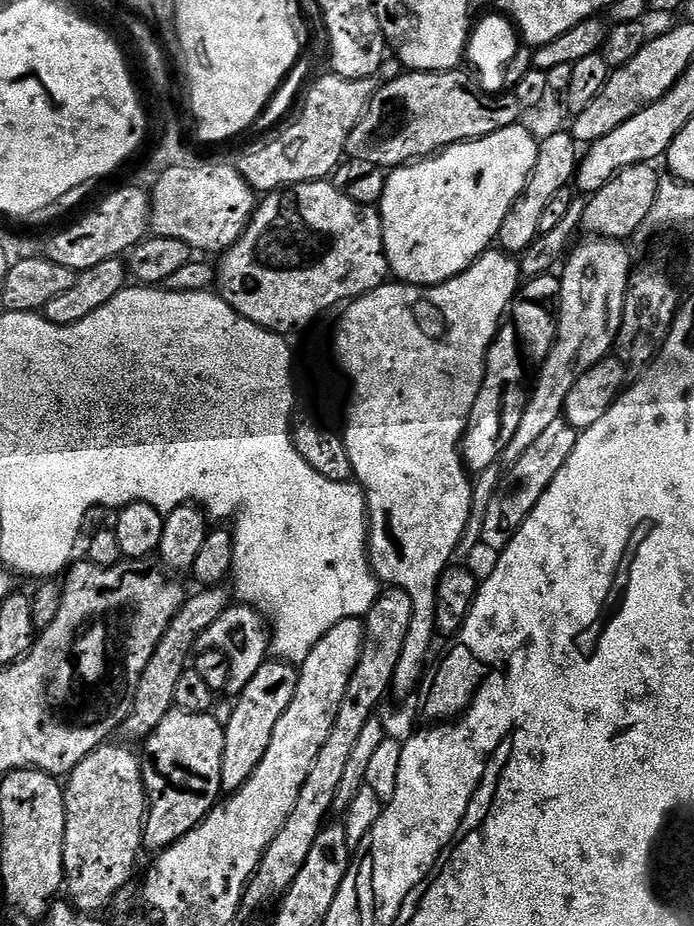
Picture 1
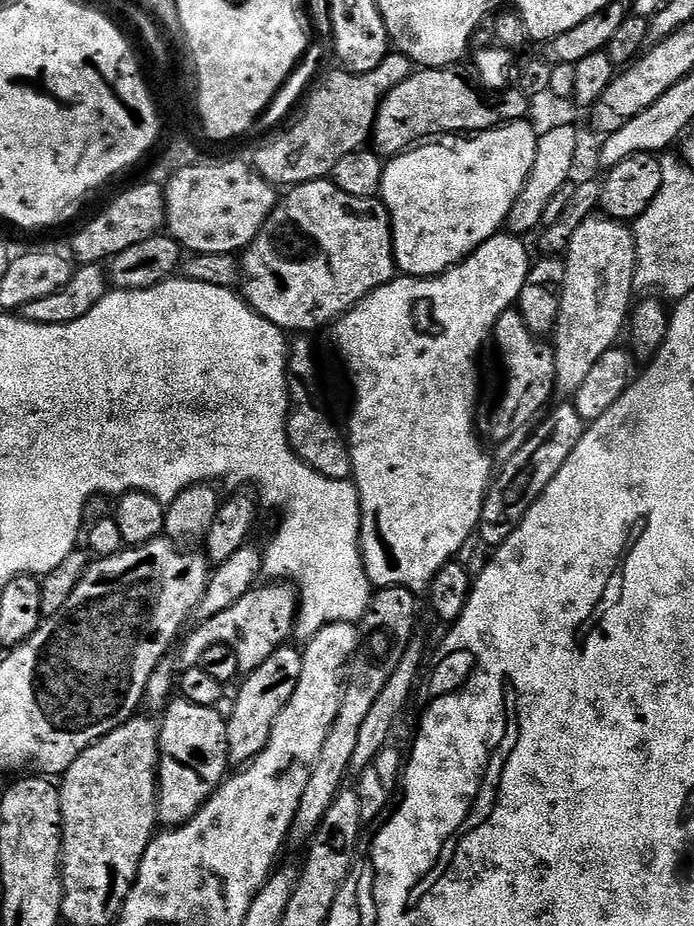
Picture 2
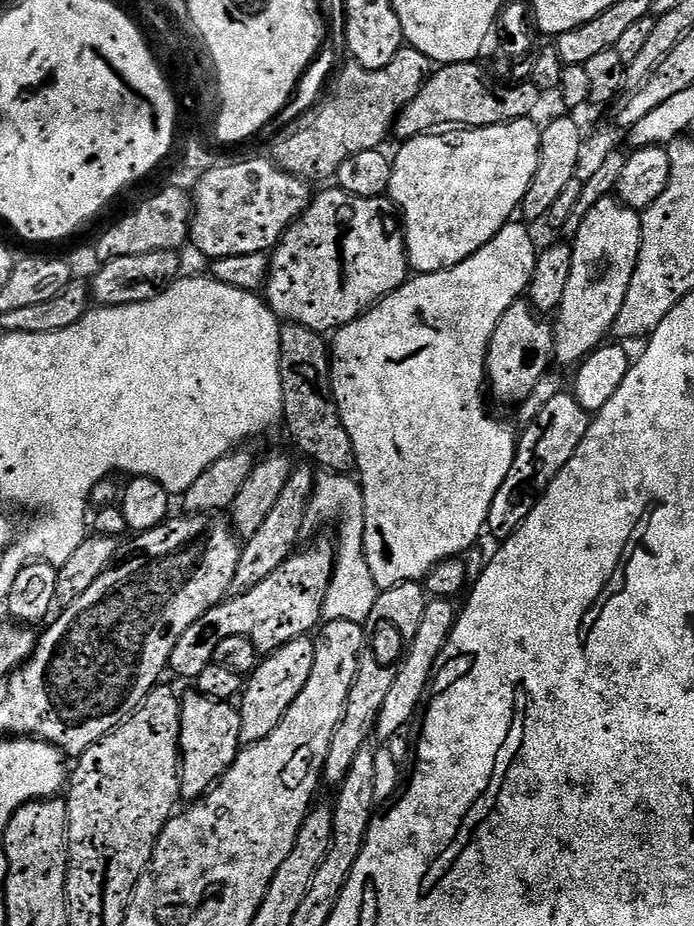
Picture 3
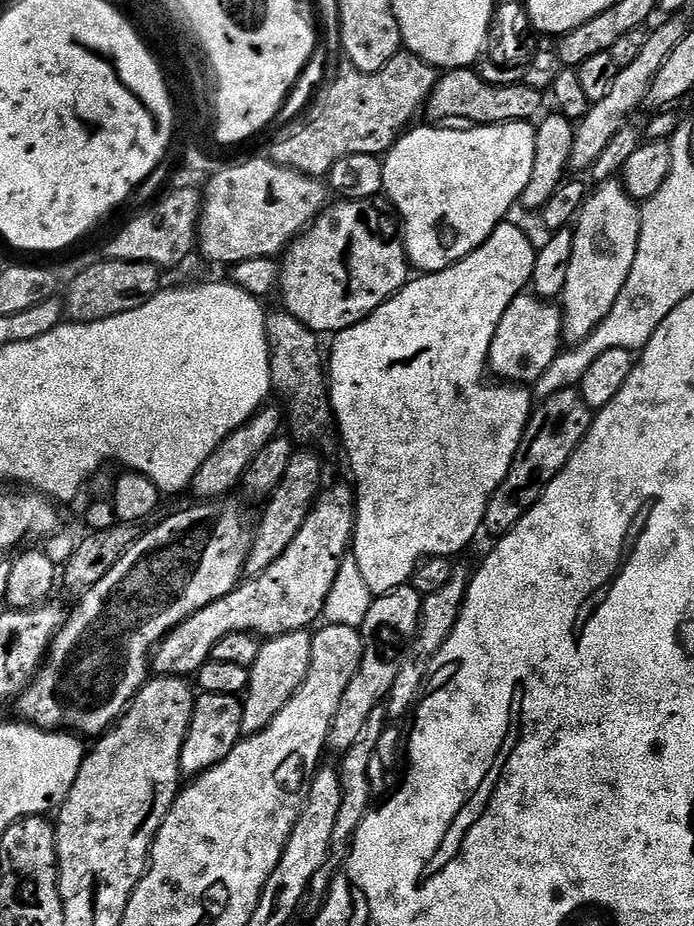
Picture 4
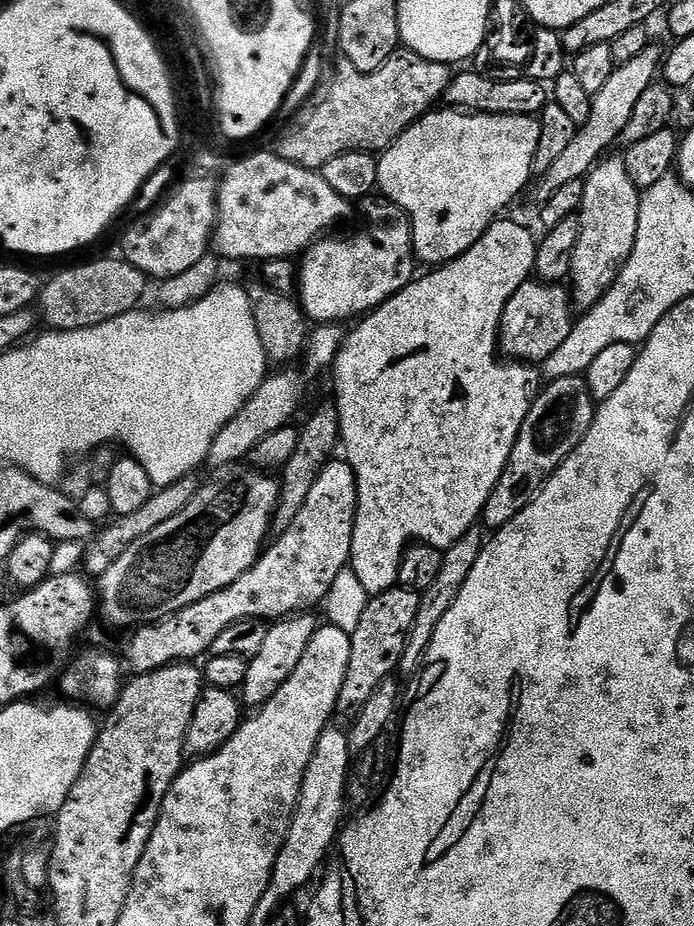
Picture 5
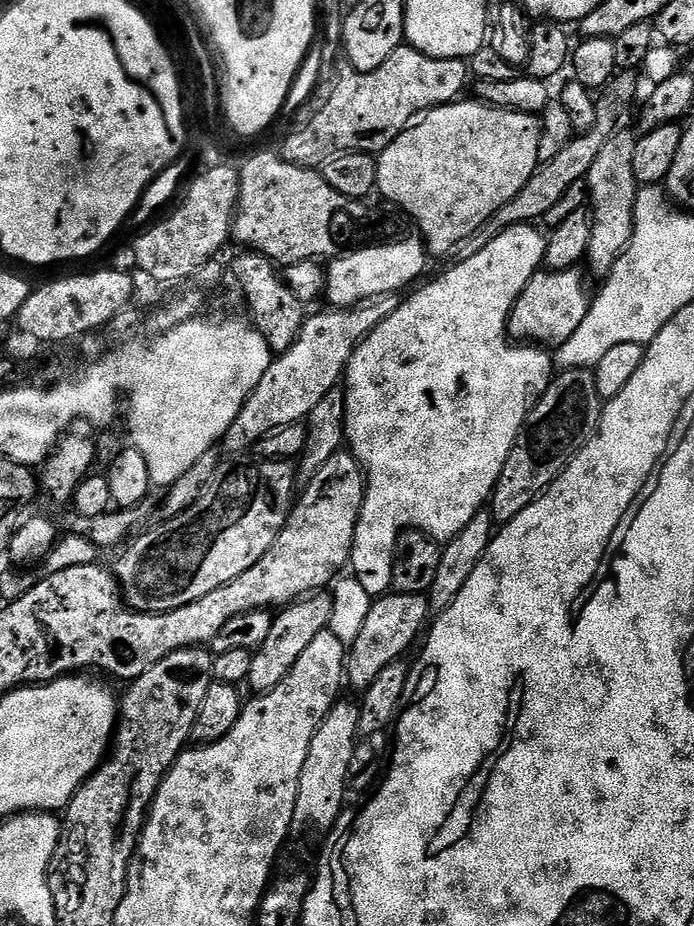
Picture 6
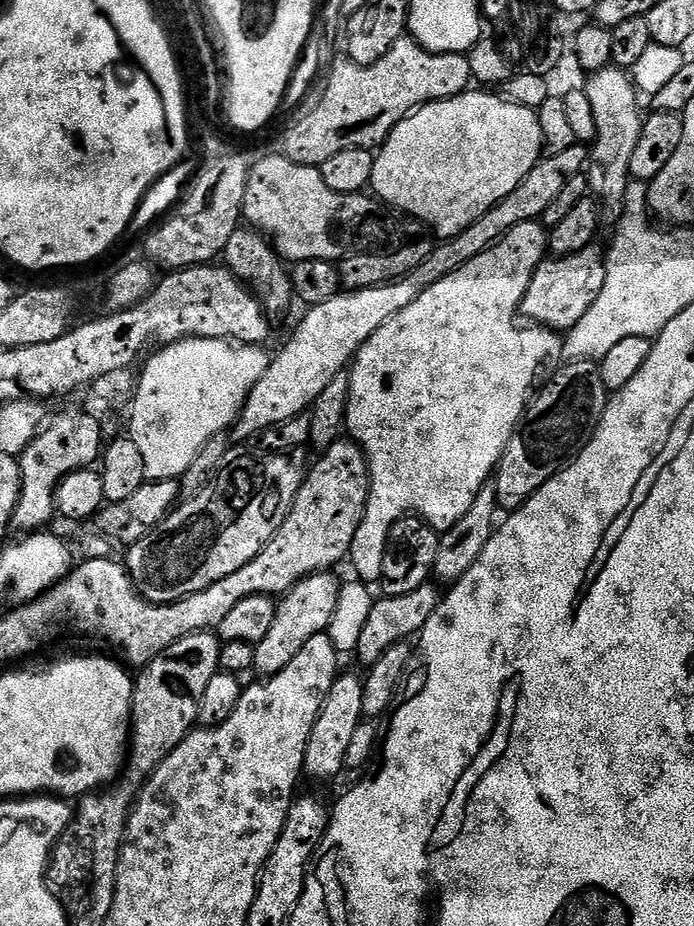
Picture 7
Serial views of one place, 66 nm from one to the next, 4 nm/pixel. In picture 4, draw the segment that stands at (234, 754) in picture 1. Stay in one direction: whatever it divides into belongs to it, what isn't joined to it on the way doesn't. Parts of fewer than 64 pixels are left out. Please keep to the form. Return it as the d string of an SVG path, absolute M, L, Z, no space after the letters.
M305 630L273 636L261 643L258 658L248 669L248 687L242 693L242 733L262 731L298 690L298 686L308 676L312 638L313 633Z

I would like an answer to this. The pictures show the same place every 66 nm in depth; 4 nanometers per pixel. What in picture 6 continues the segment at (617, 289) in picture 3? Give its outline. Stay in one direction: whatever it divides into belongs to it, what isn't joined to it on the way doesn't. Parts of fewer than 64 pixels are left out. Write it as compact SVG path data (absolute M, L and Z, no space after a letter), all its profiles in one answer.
M617 130L613 132L612 137L608 139L606 144L602 146L602 150L598 150L598 156L594 158L594 166L590 166L586 177L588 185L588 204L590 205L590 215L592 218L592 229L590 230L590 242L586 255L586 265L592 272L601 272L607 274L612 271L612 267L616 264L616 260L628 248L628 243L632 237L632 222L634 220L634 202L636 201L636 193L638 185L634 178L634 146L636 145L638 136L635 131L623 132Z

